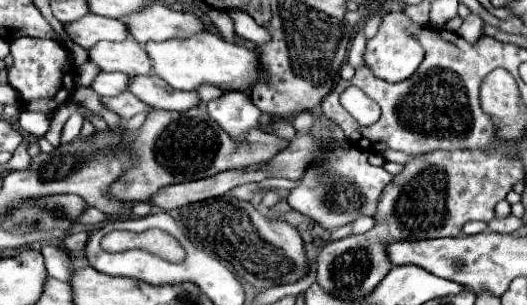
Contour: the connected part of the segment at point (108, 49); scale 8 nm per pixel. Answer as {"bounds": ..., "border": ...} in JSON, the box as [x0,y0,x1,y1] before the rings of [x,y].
{"bounds":[89,39,153,77],"border":[[[133,39],[121,43],[99,41],[99,45],[89,49],[89,61],[93,61],[101,71],[121,71],[129,77],[153,73],[145,49]]]}

